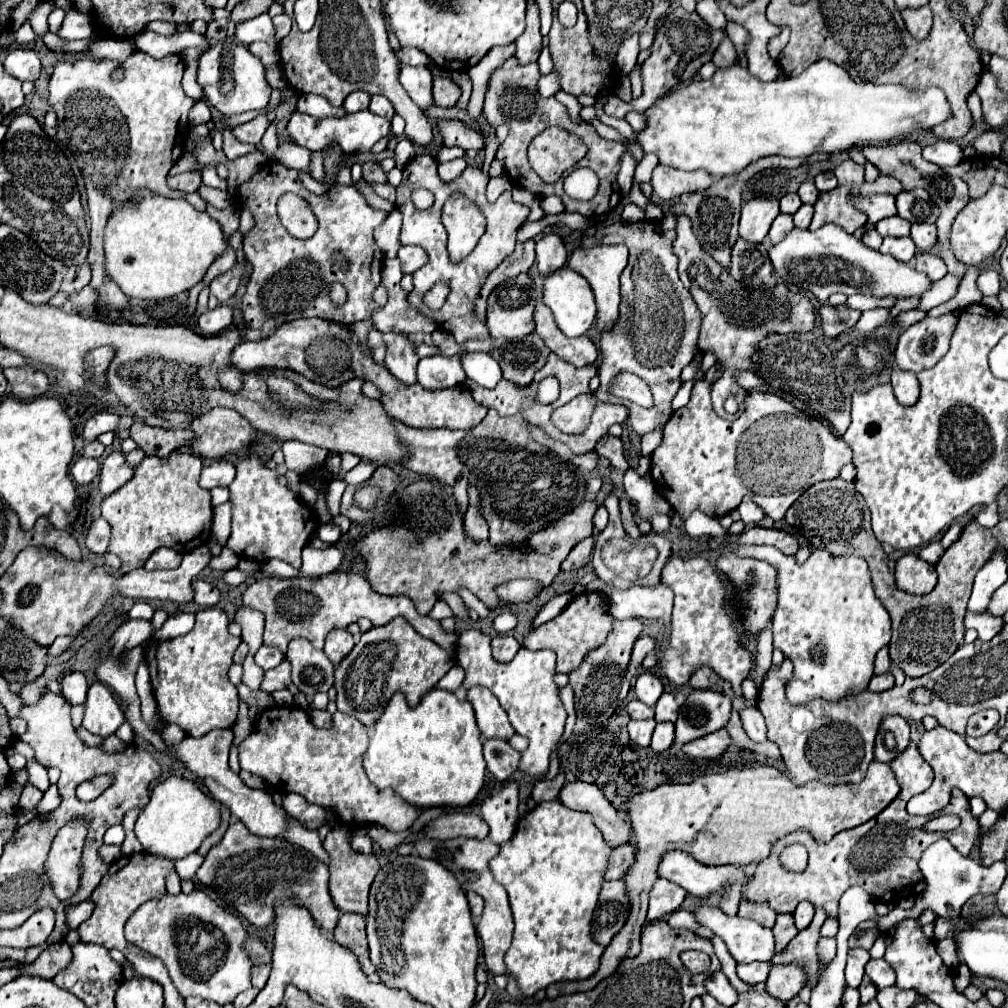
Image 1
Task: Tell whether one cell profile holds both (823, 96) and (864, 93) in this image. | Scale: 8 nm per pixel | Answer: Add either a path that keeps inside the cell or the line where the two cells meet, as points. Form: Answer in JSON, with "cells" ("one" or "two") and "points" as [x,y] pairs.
{"cells":"one","points":[[843,95]]}

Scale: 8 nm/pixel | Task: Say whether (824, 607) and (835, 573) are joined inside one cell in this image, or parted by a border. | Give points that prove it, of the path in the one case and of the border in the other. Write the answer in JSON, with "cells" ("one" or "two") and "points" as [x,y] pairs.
{"cells":"one","points":[[821,588]]}

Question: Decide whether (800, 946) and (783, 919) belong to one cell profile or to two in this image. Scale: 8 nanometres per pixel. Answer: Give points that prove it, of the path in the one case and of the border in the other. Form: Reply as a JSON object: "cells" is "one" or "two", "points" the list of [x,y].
{"cells":"two","points":[[776,953],[782,952],[782,950],[784,950],[784,948],[786,948],[786,946],[799,934],[799,931]]}

